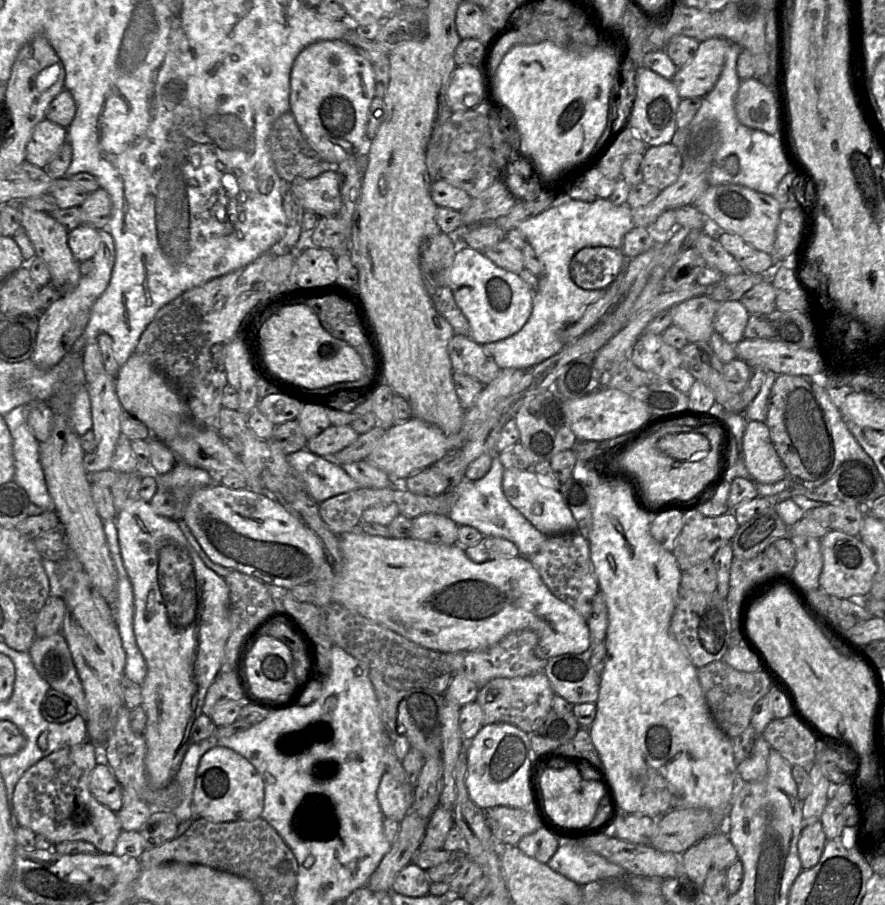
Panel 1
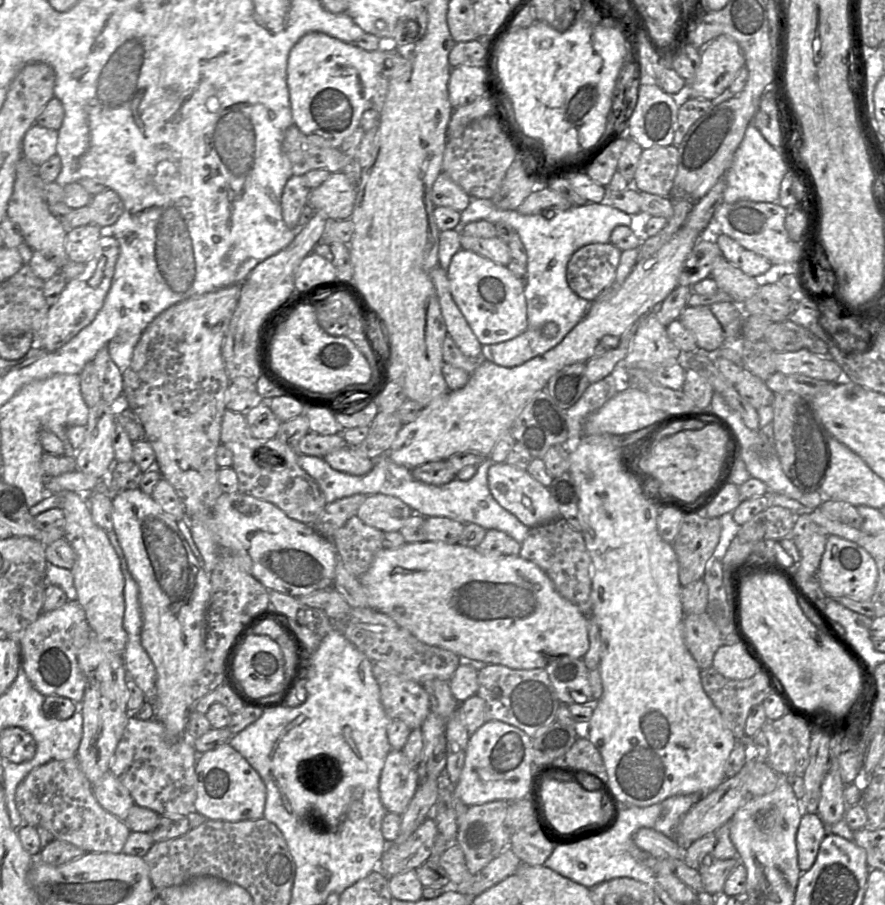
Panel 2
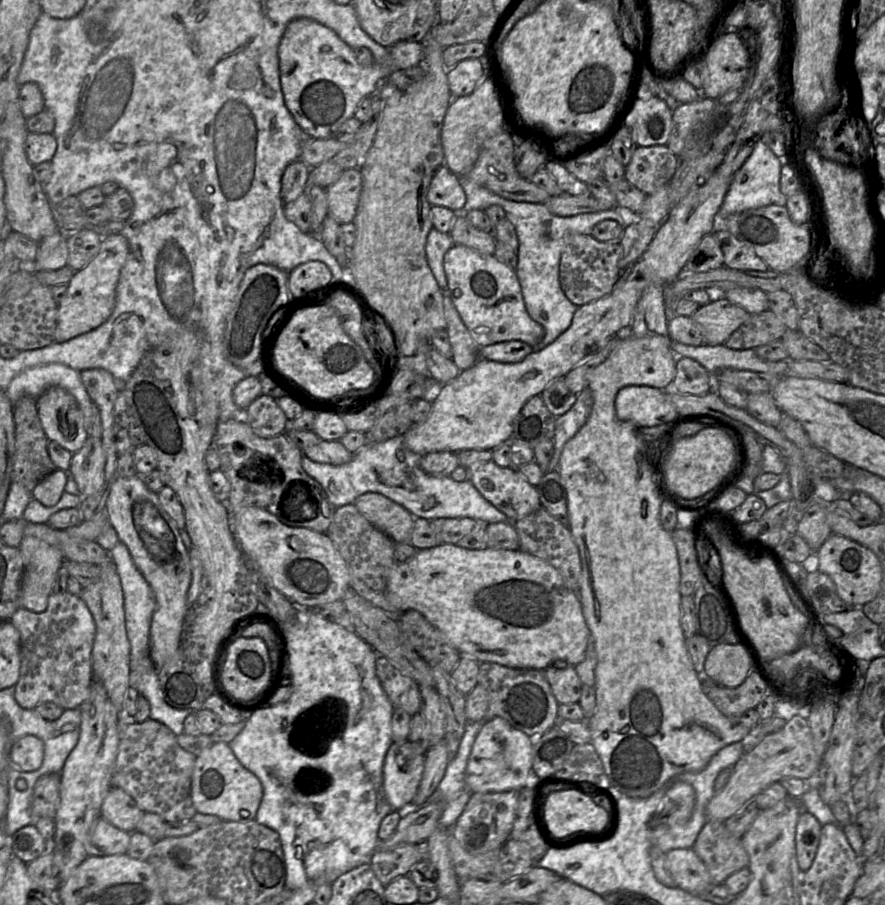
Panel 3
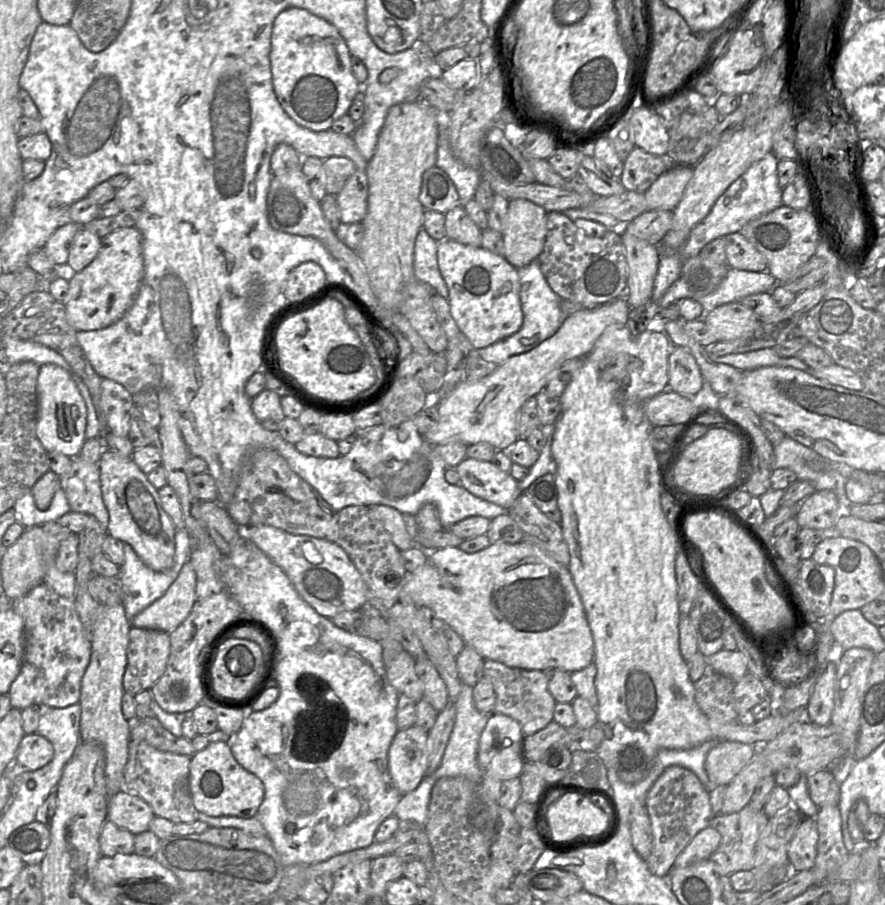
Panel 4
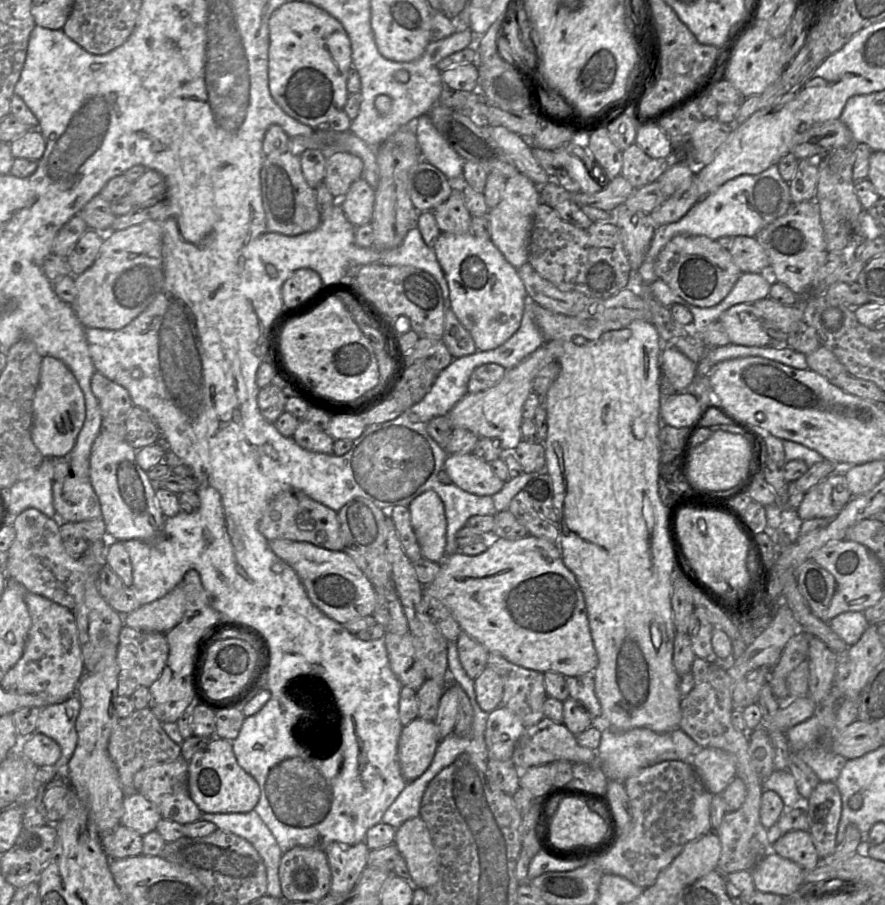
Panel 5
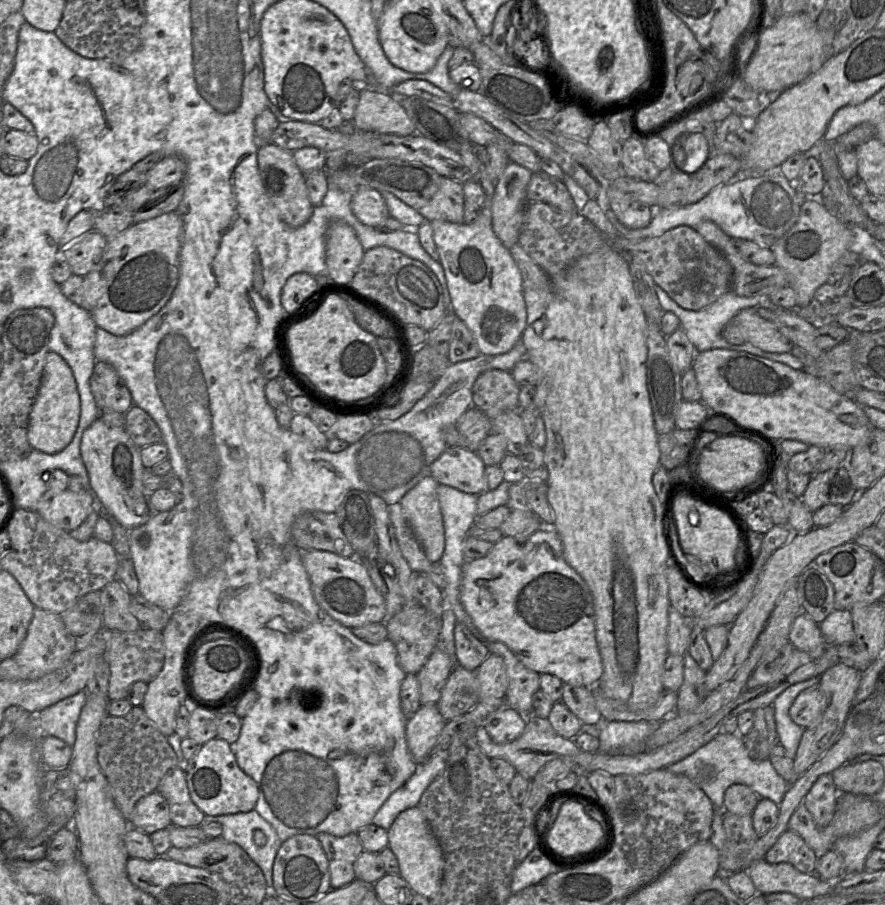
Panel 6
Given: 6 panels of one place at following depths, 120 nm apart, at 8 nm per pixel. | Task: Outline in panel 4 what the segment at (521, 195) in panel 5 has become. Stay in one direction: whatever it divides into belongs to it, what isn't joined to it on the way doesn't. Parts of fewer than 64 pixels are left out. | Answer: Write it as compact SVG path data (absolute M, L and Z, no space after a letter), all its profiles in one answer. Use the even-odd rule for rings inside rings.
M511 199L501 231L504 257L515 268L522 268L542 252L546 234L546 210L526 199Z

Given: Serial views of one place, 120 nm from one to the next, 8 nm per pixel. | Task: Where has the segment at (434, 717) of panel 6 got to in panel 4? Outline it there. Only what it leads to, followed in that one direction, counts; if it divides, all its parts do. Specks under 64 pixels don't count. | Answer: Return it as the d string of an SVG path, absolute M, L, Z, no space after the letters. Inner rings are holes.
M417 725L399 730L388 750L388 768L402 795L419 786L426 776L428 761L429 732Z

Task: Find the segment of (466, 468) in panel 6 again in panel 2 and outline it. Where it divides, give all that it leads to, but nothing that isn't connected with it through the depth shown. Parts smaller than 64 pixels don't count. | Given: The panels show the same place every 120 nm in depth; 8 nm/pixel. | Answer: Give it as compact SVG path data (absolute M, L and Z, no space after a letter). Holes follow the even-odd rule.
M505 462L493 463L488 470L488 487L498 504L529 528L562 518L548 487L535 480L526 470Z

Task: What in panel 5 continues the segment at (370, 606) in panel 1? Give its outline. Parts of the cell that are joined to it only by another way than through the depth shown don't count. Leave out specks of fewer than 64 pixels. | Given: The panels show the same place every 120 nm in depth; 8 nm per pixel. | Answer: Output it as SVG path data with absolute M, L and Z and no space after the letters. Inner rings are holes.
M531 535L515 540L493 537L492 545L485 552L479 555L465 555L461 551L457 551L450 556L445 554L440 566L441 569L436 578L430 584L424 585L424 588L450 610L462 632L475 639L487 652L495 652L515 665L541 673L553 671L565 677L593 673L598 665L598 657L590 632L584 596L575 575L563 563L557 544Z

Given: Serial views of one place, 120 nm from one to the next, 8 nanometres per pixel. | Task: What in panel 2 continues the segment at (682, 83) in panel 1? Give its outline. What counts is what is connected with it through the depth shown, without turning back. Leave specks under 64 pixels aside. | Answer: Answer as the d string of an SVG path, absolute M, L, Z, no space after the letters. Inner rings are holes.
M720 35L701 50L701 63L692 81L687 82L691 97L713 100L721 96L745 66L738 43L728 35Z

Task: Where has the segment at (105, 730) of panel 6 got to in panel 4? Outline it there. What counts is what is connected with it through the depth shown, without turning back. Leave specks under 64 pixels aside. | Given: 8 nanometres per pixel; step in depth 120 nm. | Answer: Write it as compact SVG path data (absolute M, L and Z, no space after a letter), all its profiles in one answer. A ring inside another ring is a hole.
M152 714L145 718L135 718L131 721L130 740L145 741L160 751L189 757L192 757L196 752L191 740L183 736L176 737Z

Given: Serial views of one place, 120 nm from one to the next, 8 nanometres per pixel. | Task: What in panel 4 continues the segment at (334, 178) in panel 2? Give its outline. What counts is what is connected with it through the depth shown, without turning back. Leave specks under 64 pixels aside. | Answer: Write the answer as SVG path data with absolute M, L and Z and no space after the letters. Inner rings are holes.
M357 170L335 196L343 225L361 223L367 213L368 180L365 171Z

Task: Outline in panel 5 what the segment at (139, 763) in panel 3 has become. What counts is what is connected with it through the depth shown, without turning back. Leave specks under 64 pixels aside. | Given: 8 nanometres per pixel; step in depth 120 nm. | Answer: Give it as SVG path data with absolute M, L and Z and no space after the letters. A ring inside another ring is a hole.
M183 757L141 769L134 776L134 787L136 792L155 804L162 818L182 825L201 820L203 812L192 800L188 790L188 761Z

